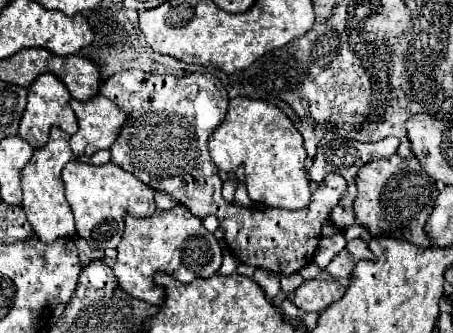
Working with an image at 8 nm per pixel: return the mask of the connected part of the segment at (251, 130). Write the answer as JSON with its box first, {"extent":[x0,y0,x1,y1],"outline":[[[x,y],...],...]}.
{"extent":[208,96,310,210],"outline":[[[246,96],[234,98],[224,122],[212,132],[208,146],[212,162],[220,170],[234,174],[240,166],[244,168],[246,188],[252,202],[284,210],[298,210],[310,202],[310,180],[304,168],[306,150],[302,146],[302,134],[274,104]]]}

